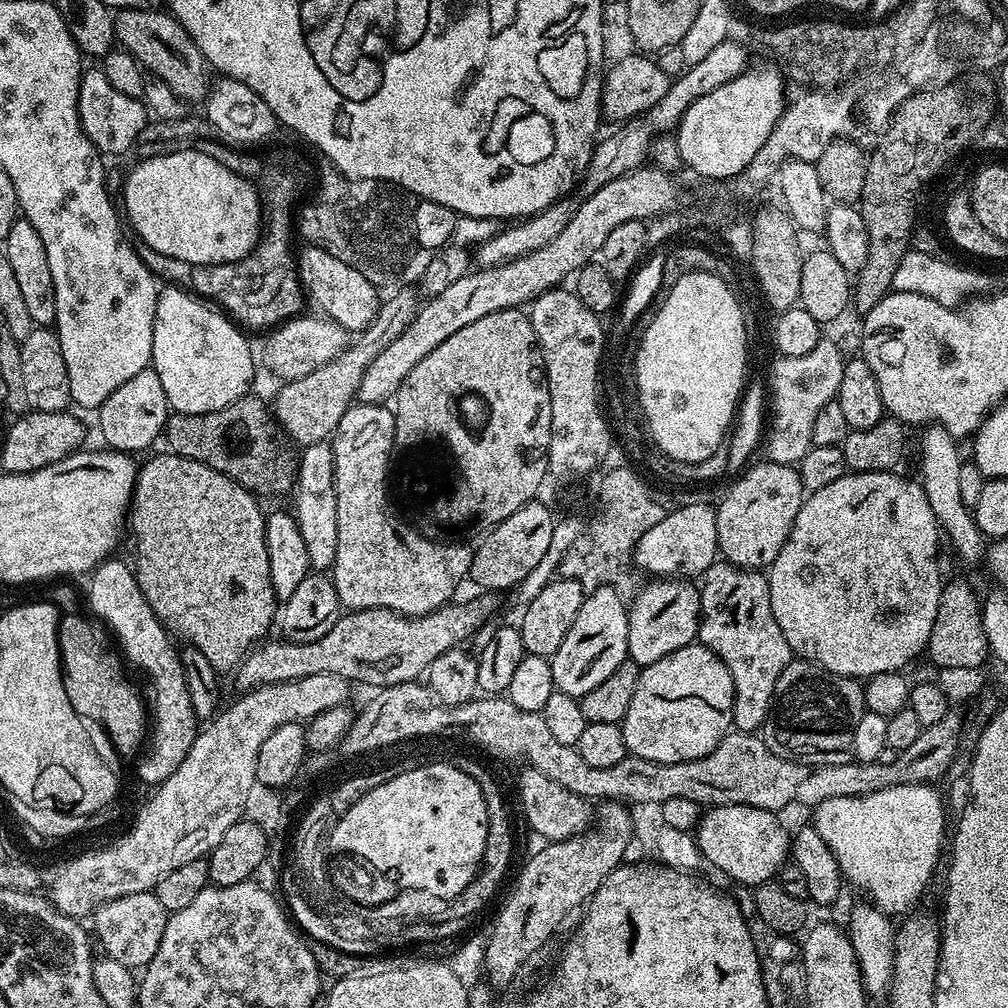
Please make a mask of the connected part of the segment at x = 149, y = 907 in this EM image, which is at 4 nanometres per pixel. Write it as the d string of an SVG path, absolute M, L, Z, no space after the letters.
M155 891L126 894L96 909L94 936L104 947L103 955L114 958L114 962L122 962L122 966L127 968L143 970L147 968L150 958L158 954L158 942L162 942L162 930L166 930L169 915L162 902L158 902Z

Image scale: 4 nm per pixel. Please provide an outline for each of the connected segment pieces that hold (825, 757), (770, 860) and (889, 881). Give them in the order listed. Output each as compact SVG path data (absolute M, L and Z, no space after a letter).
M794 658L778 678L772 711L764 723L762 737L766 747L782 759L804 764L846 764L853 759L854 726L858 726L858 718L862 718L865 710L864 684L859 679L828 672L810 660Z
M744 804L709 807L694 829L700 855L740 886L769 883L790 856L790 832L780 825L775 811Z
M931 783L914 785L894 785L882 790L874 790L867 796L826 798L813 807L810 814L811 827L822 834L822 842L830 846L834 858L838 858L840 875L848 880L860 892L865 892L867 899L881 912L908 914L924 896L932 875L936 872L936 863L940 860L940 847L945 847L944 810L946 800L934 790Z

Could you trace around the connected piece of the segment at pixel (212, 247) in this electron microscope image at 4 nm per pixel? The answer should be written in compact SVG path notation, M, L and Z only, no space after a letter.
M184 146L180 152L174 154L166 154L162 157L150 157L145 155L141 164L136 164L132 169L126 172L123 177L123 200L124 206L128 211L130 222L136 231L137 237L142 242L146 242L146 246L150 246L154 250L158 250L158 254L169 256L170 258L178 258L182 262L190 265L218 264L218 263L236 263L240 259L246 258L250 254L256 243L260 241L262 231L262 207L260 204L260 192L257 185L253 181L234 174L234 170L226 170L226 166L222 166L222 162L214 162L214 158L210 158L210 154L202 154L197 152L195 147Z

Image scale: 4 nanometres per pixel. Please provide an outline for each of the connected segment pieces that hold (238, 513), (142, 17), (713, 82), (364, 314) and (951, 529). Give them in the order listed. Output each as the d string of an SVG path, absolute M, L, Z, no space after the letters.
M164 450L161 456L151 456L147 457L149 460L145 464L139 465L136 474L136 488L132 492L130 505L130 532L132 528L133 534L136 535L136 564L134 563L136 581L146 602L150 602L150 610L154 610L154 614L169 633L175 634L177 637L180 635L184 639L185 645L202 650L202 654L210 662L210 666L216 668L217 673L225 674L224 672L228 671L231 673L239 668L245 656L269 635L268 627L271 624L273 627L278 616L278 597L270 578L270 558L266 546L265 509L260 509L261 501L248 489L243 488L237 480L232 480L226 474L214 470L209 464L194 462L185 456L177 456L171 450Z
M124 8L112 17L115 43L126 49L140 63L145 73L166 82L174 94L186 104L203 101L208 93L204 75L210 72L210 65L204 59L202 50L190 38L190 34L167 10L155 12L152 8Z
M729 39L724 40L722 46L717 46L703 62L688 65L681 76L671 81L668 91L653 108L639 118L617 127L620 129L613 136L608 136L605 140L603 137L593 147L588 169L585 170L578 185L579 195L586 197L594 194L594 190L606 186L606 182L625 176L628 172L633 172L635 168L641 167L649 159L652 141L657 136L671 133L679 128L680 119L684 117L691 104L698 102L698 98L718 90L718 86L738 78L738 74L742 74L747 67L749 64L744 60L744 53L740 51L740 48L732 47Z
M321 246L305 248L305 252L302 254L300 252L298 256L298 271L307 295L309 297L312 295L320 303L319 311L327 319L338 322L343 328L348 329L349 333L363 332L364 327L376 319L376 311L380 309L382 303L381 297L376 297L377 285L364 278L353 266L332 257Z
M929 425L920 440L920 483L930 508L934 511L937 525L952 542L959 558L968 566L983 561L987 551L986 537L977 528L973 513L962 502L962 494L959 491L959 475L964 463L963 457L956 446L955 437L940 425Z

